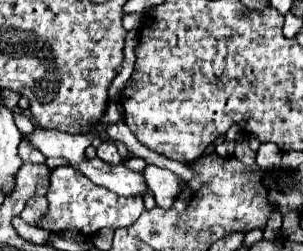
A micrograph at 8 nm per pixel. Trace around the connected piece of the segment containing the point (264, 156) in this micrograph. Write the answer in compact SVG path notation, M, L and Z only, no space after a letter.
M262 143L258 153L256 153L256 163L262 169L278 169L280 167L280 157L282 157L282 151L280 151L278 145Z

